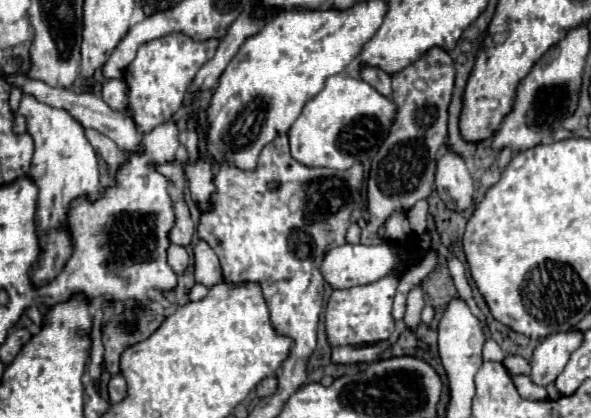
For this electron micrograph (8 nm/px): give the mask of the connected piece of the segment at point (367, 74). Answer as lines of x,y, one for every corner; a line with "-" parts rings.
362,68
362,80
368,82
374,90
378,90
382,96
392,96
392,80
390,76
380,68

